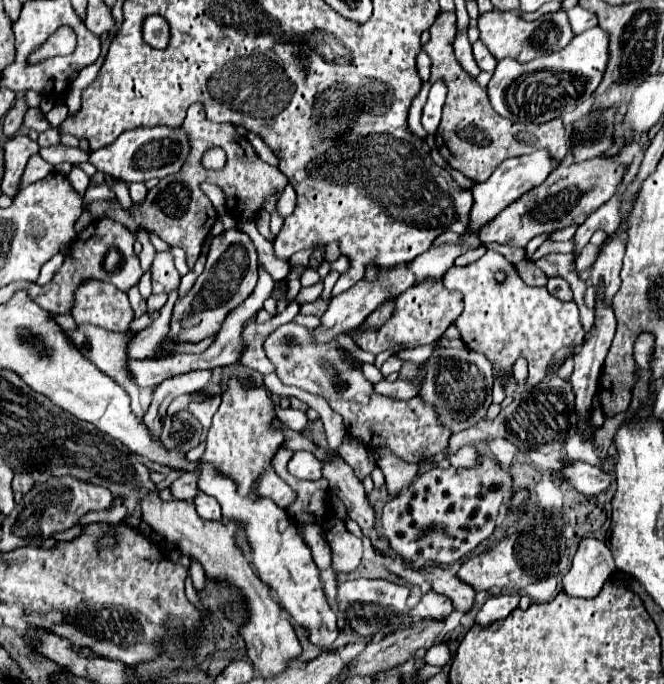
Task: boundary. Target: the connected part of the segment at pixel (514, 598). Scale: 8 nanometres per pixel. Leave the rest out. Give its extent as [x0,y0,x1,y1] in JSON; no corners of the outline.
[475,595,519,625]

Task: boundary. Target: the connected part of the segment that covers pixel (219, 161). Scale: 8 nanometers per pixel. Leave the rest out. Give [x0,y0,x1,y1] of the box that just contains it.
[201,147,226,170]

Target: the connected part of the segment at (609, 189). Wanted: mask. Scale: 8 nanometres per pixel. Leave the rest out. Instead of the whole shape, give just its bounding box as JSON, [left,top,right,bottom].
[481,159,625,247]

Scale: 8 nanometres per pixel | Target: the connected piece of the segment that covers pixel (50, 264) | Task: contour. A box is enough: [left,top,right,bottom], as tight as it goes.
[35,253,65,285]

